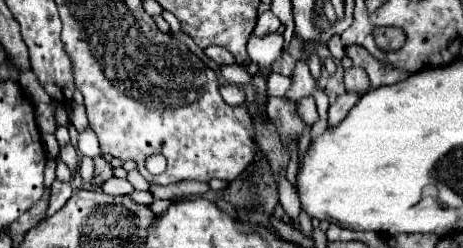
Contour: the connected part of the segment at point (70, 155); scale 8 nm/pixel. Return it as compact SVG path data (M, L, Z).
M71 142L65 144L65 146L61 146L61 154L59 154L59 158L61 158L69 168L71 168L71 172L75 172L77 162L79 162L79 156L77 156L77 150L73 148Z

